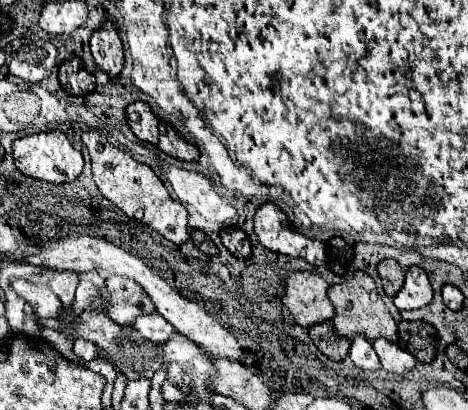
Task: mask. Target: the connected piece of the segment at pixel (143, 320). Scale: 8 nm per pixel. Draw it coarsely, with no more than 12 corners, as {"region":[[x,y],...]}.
{"region":[[159,312],[139,316],[133,328],[163,344],[175,328]]}

